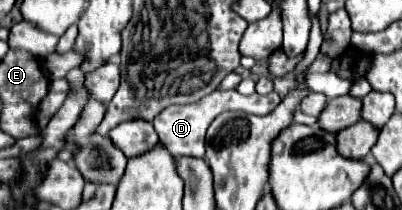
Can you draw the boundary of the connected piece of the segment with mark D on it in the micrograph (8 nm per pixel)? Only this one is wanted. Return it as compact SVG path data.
M214 90L212 94L204 96L200 102L194 104L184 104L184 106L168 106L164 108L152 122L154 122L154 130L160 138L160 144L166 146L166 150L174 156L204 156L204 134L206 128L210 126L210 122L226 112L226 110L235 110L240 112L250 112L250 114L268 114L276 108L278 94L270 92L268 96L260 96L260 94L252 94L252 96L242 96L236 90Z

